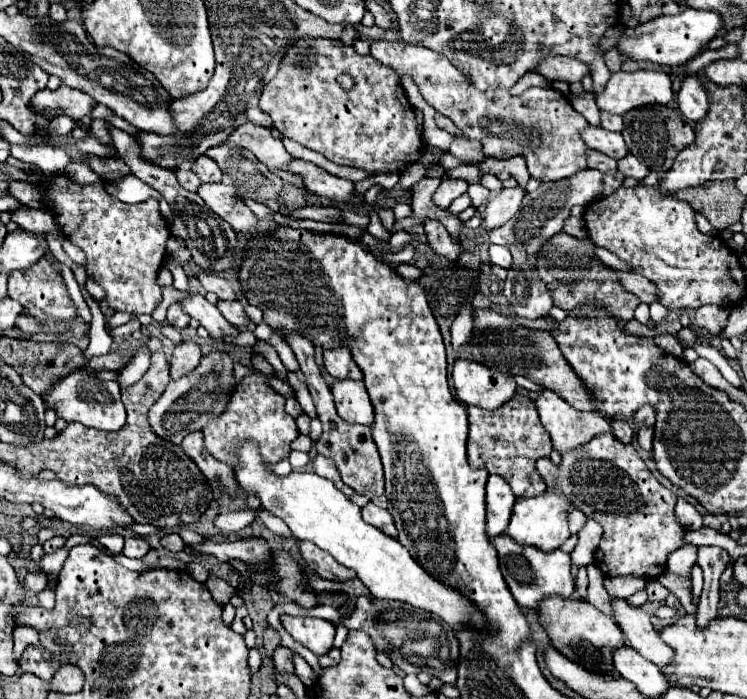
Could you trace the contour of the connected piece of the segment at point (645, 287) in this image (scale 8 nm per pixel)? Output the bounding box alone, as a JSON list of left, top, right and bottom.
[614,270,656,304]

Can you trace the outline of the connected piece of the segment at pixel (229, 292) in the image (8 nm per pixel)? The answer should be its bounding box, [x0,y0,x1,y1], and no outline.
[198,274,236,300]

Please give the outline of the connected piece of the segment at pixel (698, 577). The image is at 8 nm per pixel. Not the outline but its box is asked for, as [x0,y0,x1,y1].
[691,564,704,606]

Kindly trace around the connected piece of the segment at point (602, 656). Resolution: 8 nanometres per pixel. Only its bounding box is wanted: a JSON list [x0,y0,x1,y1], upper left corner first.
[538,598,624,674]

